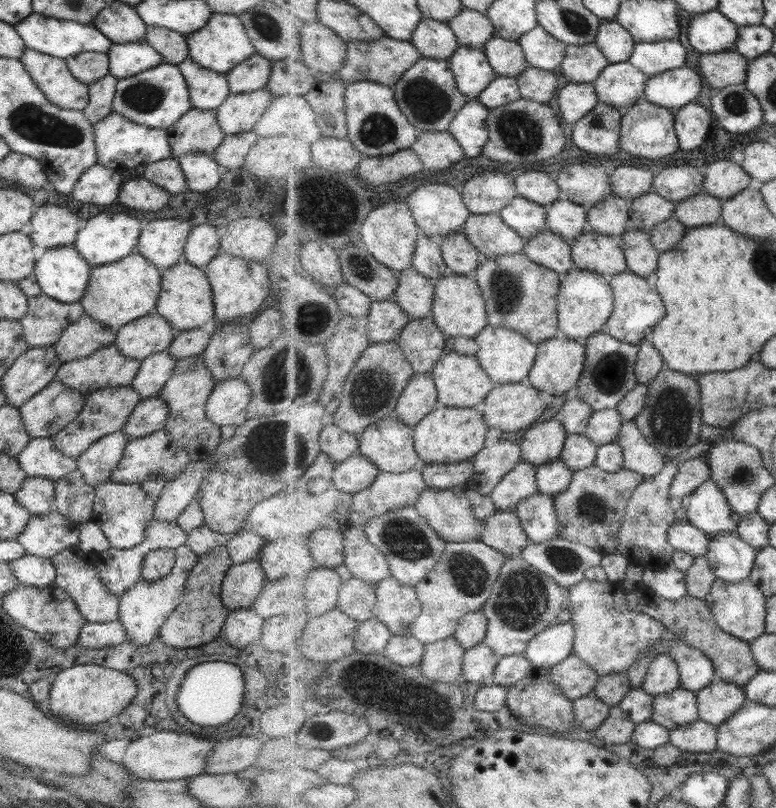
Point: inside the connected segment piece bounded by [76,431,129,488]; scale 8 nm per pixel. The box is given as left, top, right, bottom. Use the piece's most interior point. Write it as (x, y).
(95, 464)

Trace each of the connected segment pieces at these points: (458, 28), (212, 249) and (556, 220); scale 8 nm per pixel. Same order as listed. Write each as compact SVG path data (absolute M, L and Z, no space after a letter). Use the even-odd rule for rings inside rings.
M464 8L456 18L447 23L452 26L460 44L471 48L484 49L496 33L486 13L470 8Z
M201 224L195 226L187 235L182 253L189 264L195 268L203 269L214 256L219 252L219 241L215 228Z
M560 198L547 206L548 229L573 241L583 234L587 224L587 210L567 198Z

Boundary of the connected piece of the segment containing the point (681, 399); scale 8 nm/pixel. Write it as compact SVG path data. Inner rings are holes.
M665 366L655 381L649 385L649 392L651 397L648 406L635 419L645 439L668 460L681 456L693 445L699 444L705 424L697 377L670 370Z

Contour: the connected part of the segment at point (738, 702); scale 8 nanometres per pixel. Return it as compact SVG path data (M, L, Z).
M716 679L708 687L695 693L700 718L715 725L732 718L748 702L743 686L724 679Z

